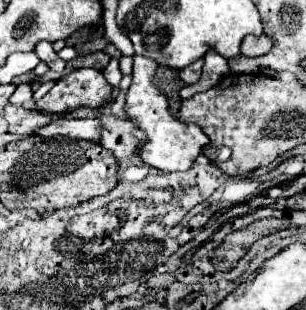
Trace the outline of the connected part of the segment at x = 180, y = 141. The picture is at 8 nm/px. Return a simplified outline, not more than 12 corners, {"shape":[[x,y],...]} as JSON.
{"shape":[[134,57],[126,113],[146,165],[188,171],[210,141],[170,115],[156,63]]}

